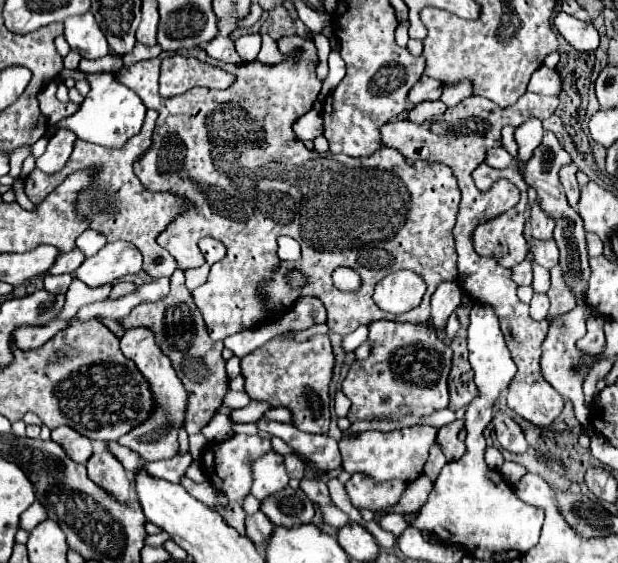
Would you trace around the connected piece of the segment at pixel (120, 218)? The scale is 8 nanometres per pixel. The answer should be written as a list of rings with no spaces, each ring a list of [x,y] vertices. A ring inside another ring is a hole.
[[[147,111],[141,131],[135,137],[131,137],[127,145],[123,145],[121,149],[107,149],[107,147],[77,139],[67,165],[59,173],[47,175],[47,173],[35,171],[23,179],[25,195],[33,203],[41,203],[51,191],[57,189],[57,185],[63,183],[65,175],[93,167],[95,181],[91,181],[91,185],[77,195],[77,213],[89,221],[91,229],[103,233],[107,241],[123,239],[127,243],[133,243],[143,255],[143,271],[149,273],[153,279],[171,277],[173,271],[177,269],[177,261],[167,251],[163,251],[163,247],[159,247],[157,237],[177,215],[185,213],[185,207],[187,207],[185,199],[175,193],[147,191],[133,173],[133,161],[136,161],[151,146],[155,119],[157,119],[157,111]]]

